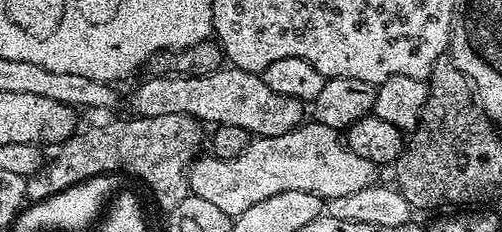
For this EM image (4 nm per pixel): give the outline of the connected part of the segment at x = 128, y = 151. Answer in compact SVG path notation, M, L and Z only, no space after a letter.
M163 114L162 116L138 116L133 120L113 120L98 128L78 130L56 149L53 157L25 182L25 199L32 202L51 198L67 186L75 186L87 178L95 178L104 172L117 174L130 172L138 176L153 191L157 204L165 214L172 212L183 198L190 196L189 165L197 159L203 148L202 125L187 114Z

